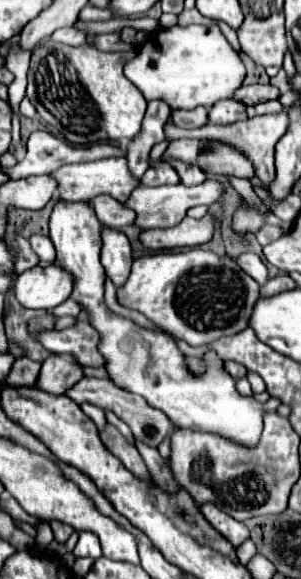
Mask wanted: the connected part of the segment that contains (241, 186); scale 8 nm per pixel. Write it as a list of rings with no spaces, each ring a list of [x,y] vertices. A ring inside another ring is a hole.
[[[227,176],[232,187],[243,197],[246,202],[251,203],[254,208],[260,205],[260,198],[252,189],[252,184],[249,180]]]

